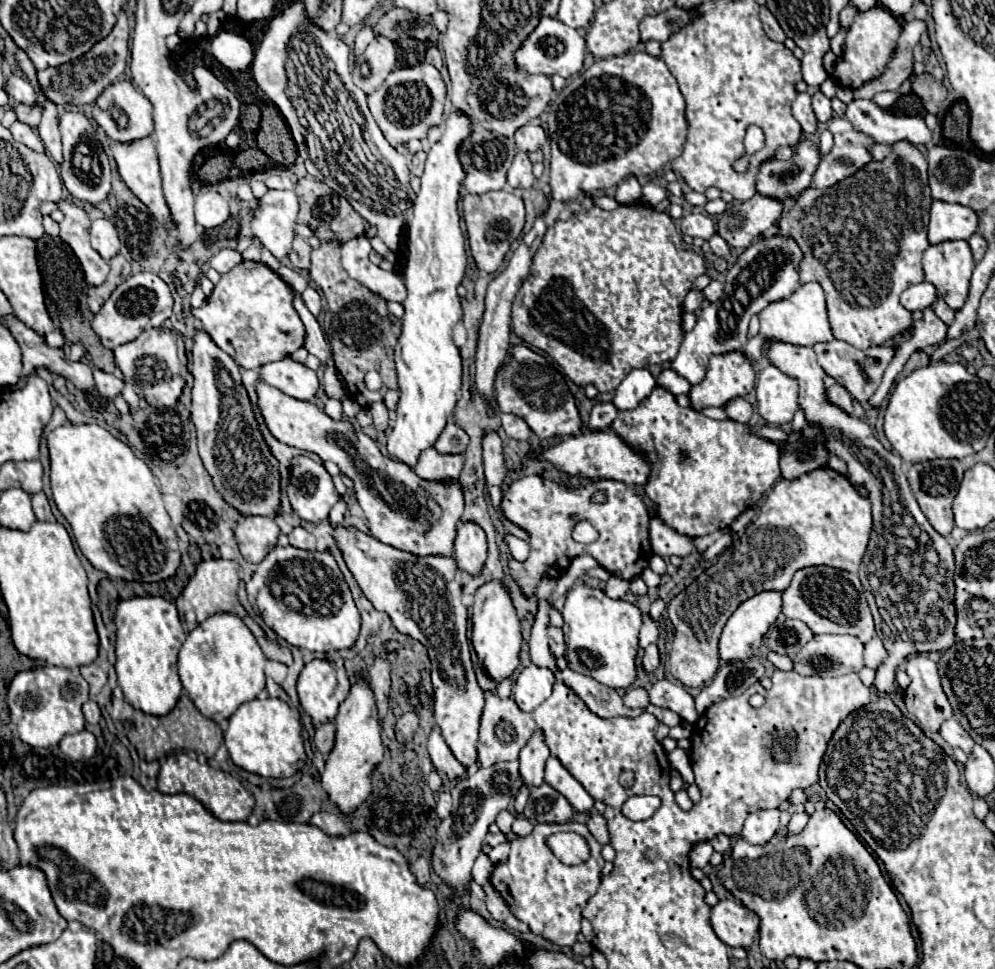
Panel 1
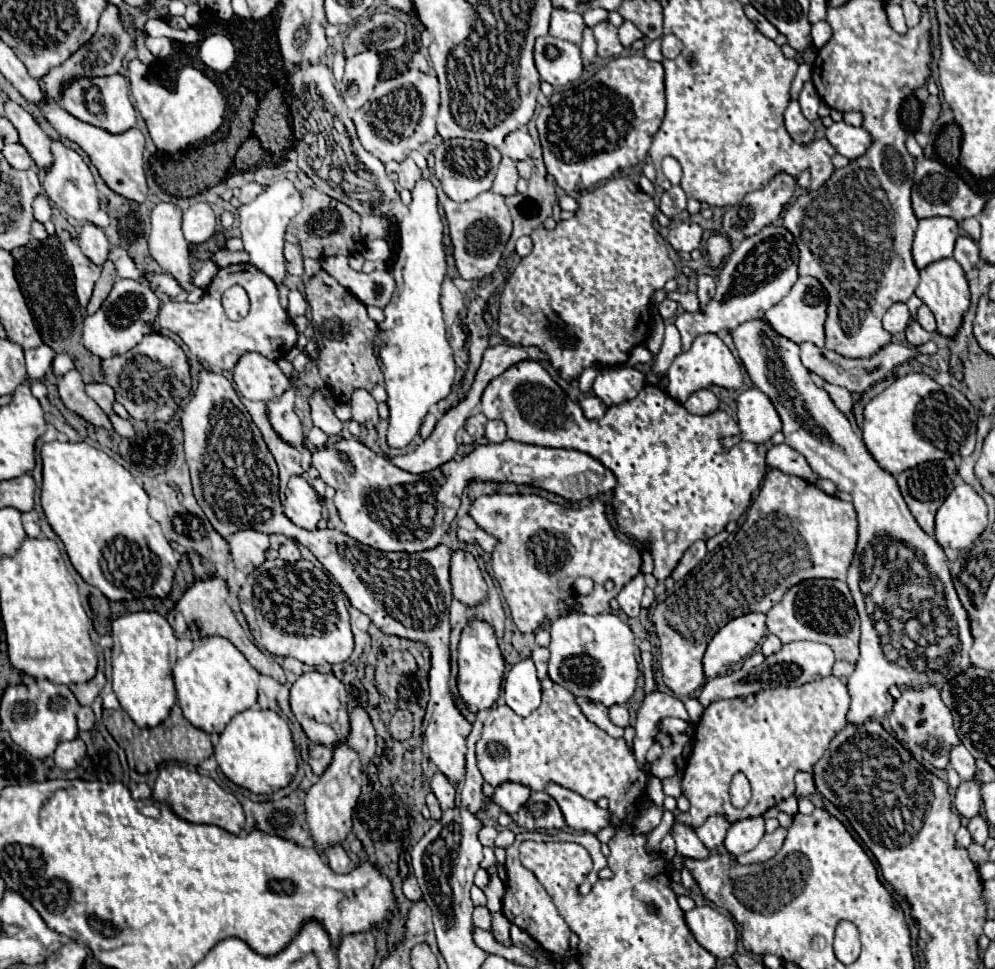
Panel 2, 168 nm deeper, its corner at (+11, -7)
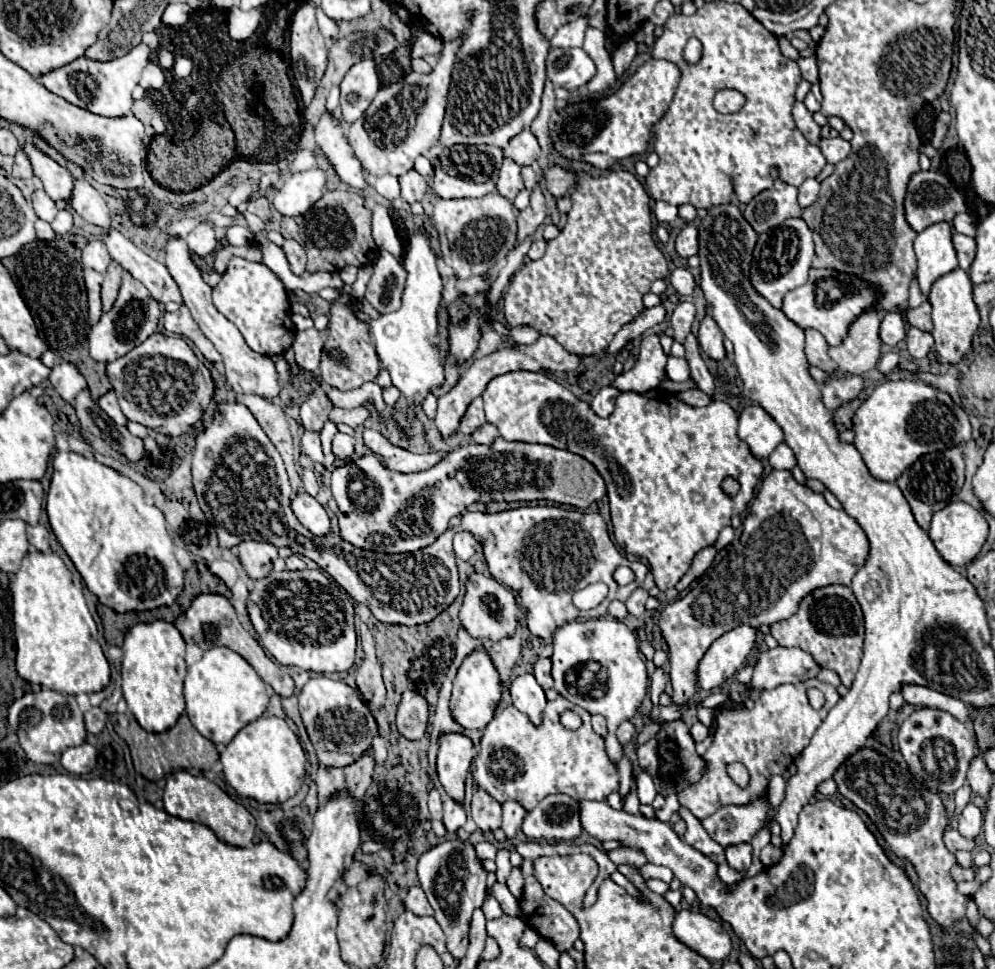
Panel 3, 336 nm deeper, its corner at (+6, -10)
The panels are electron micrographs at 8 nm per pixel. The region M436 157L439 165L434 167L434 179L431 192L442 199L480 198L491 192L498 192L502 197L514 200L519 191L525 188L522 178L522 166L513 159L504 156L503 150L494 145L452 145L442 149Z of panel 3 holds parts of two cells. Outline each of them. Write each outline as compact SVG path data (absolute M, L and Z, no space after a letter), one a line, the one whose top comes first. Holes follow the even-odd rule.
M452 145L442 149L436 157L439 165L434 167L434 179L431 192L442 199L480 198L491 192L496 192L498 171L504 158L503 150L494 145Z
M504 156L498 171L496 192L502 197L514 200L519 191L525 188L522 178L522 166L517 165L513 159Z

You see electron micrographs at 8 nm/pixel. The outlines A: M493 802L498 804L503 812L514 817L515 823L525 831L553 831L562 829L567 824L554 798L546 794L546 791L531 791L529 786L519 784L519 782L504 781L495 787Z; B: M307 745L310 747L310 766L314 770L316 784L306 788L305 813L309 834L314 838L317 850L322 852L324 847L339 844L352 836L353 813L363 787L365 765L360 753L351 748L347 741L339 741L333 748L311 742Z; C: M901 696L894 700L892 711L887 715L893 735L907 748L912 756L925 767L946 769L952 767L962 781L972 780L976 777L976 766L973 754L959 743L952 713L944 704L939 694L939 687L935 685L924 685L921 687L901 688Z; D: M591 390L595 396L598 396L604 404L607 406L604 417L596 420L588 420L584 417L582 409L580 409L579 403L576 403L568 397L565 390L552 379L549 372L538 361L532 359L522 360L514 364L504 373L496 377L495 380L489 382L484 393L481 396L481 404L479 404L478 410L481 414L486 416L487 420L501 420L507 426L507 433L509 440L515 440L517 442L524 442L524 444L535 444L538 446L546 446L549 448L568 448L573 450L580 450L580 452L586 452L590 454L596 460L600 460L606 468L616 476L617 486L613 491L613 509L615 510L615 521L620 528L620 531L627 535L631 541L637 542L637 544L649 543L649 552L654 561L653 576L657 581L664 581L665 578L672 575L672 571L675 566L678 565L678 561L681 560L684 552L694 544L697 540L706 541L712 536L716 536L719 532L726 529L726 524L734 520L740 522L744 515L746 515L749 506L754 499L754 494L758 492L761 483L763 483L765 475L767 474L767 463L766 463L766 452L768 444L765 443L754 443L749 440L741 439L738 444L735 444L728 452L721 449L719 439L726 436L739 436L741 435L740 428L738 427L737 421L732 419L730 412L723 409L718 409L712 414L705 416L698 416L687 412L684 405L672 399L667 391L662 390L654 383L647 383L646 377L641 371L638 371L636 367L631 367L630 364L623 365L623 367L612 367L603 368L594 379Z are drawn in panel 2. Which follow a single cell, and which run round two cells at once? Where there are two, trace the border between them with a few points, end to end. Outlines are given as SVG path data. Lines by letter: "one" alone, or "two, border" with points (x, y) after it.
A: two, border (531, 791), (525, 802), (515, 812), (514, 817)
B: two, border (333, 748), (331, 759), (320, 775), (315, 778)
C: two, border (959, 743), (954, 744), (948, 750), (949, 766)
D: two, border (646, 382), (632, 399), (607, 408)

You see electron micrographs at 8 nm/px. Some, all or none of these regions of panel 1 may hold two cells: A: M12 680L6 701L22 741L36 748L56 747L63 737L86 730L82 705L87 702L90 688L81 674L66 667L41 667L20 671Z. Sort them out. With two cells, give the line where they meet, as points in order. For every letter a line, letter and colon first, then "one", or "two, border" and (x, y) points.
A: one

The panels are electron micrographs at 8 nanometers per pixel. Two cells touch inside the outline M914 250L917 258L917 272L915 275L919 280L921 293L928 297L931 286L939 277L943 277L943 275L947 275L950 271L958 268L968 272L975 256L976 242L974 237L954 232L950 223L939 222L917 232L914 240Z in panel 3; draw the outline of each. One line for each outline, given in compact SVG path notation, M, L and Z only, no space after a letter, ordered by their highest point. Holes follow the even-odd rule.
M934 223L923 231L917 232L914 250L917 258L916 276L919 288L925 297L929 296L931 286L939 277L958 269L958 260L953 248L950 223Z
M954 232L952 233L952 242L957 255L958 268L968 272L976 252L976 242L974 237Z

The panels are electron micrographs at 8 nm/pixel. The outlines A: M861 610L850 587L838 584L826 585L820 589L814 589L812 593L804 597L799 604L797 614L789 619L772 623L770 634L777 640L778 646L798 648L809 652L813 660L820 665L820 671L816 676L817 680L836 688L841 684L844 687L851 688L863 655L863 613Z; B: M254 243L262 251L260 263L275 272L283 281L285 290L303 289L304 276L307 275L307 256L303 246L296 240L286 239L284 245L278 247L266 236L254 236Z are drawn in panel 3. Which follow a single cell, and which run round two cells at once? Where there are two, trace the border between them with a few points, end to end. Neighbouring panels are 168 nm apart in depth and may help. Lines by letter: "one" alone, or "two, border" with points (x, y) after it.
A: two, border (820, 668), (824, 667), (832, 670), (842, 683)
B: two, border (281, 247), (290, 270), (296, 275), (303, 276)

